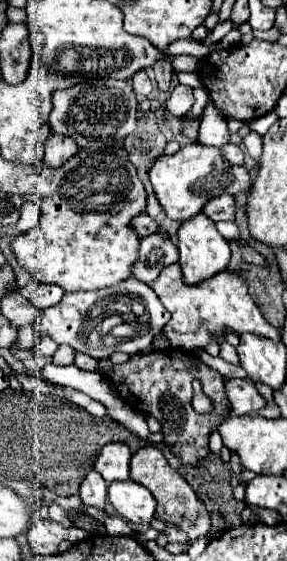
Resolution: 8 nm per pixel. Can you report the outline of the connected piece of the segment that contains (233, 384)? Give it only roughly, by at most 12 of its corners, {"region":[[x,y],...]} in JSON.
{"region":[[248,380],[224,382],[234,416],[252,414],[266,406]]}

